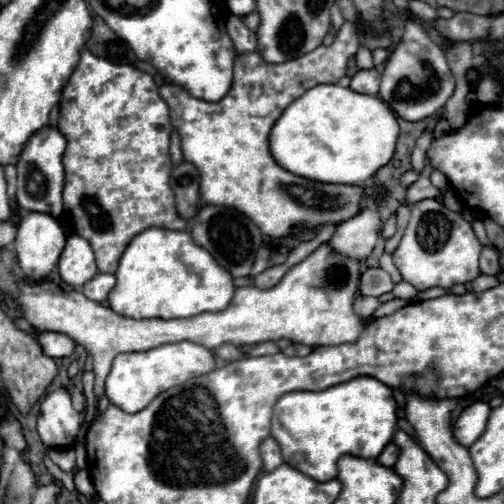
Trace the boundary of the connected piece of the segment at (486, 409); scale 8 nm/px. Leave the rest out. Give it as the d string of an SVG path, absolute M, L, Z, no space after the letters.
M474 401L472 405L468 405L454 425L456 443L470 447L472 441L476 441L480 433L484 433L488 423L488 413L490 413L490 405L486 401Z

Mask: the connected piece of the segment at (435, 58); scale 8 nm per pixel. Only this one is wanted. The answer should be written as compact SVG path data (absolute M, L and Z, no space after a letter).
M408 19L404 35L386 61L380 97L406 121L420 121L436 115L454 93L454 75L446 63L444 51L430 39L424 25Z

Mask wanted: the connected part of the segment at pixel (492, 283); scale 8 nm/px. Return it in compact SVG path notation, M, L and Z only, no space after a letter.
M478 275L474 281L472 281L472 289L474 291L486 291L486 289L492 289L500 285L500 279L496 275Z

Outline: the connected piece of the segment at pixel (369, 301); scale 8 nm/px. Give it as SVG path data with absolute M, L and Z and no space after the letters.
M358 295L356 301L354 301L354 313L356 313L358 317L368 319L368 317L374 313L374 309L376 309L378 305L380 305L380 301L378 301L376 297L364 297L364 295Z

